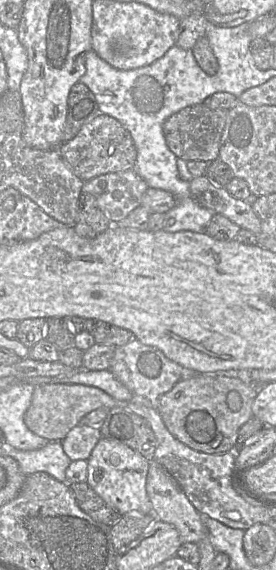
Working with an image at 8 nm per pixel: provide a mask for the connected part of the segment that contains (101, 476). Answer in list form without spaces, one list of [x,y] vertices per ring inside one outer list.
[[[101,438],[94,447],[88,462],[86,483],[120,515],[153,514],[146,491],[149,461],[137,451],[113,439]]]

